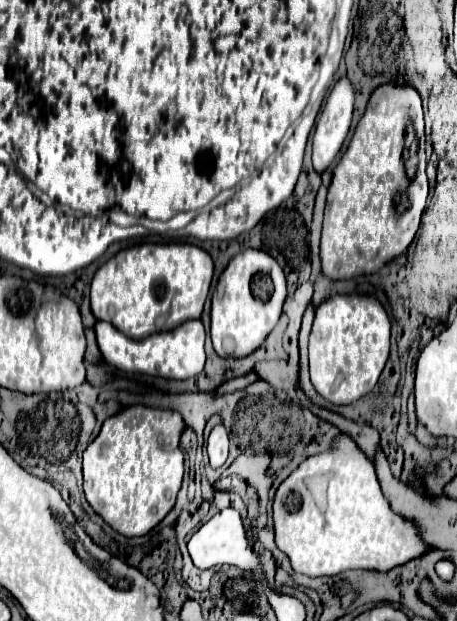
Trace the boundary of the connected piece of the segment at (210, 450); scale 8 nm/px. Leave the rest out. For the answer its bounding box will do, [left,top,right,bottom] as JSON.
[207,425,229,469]

